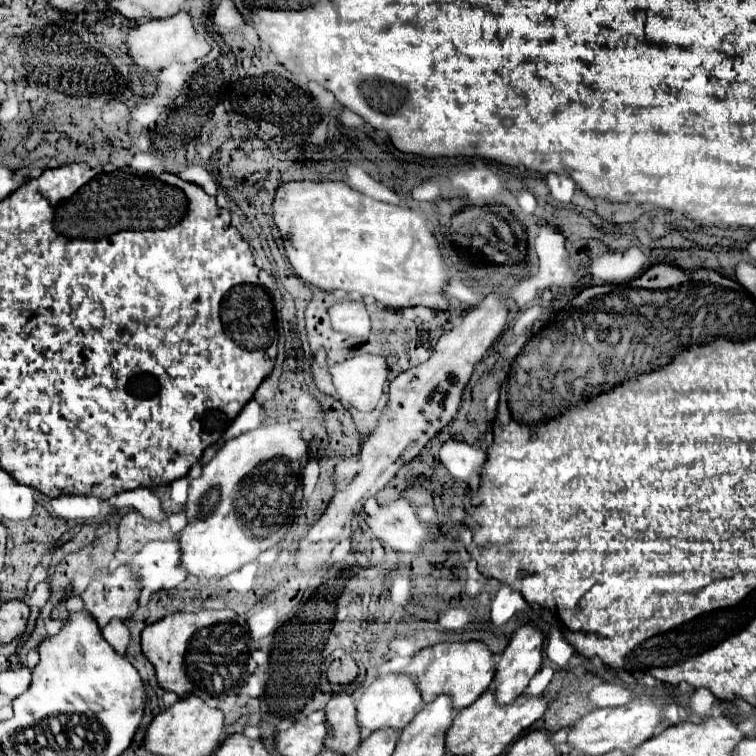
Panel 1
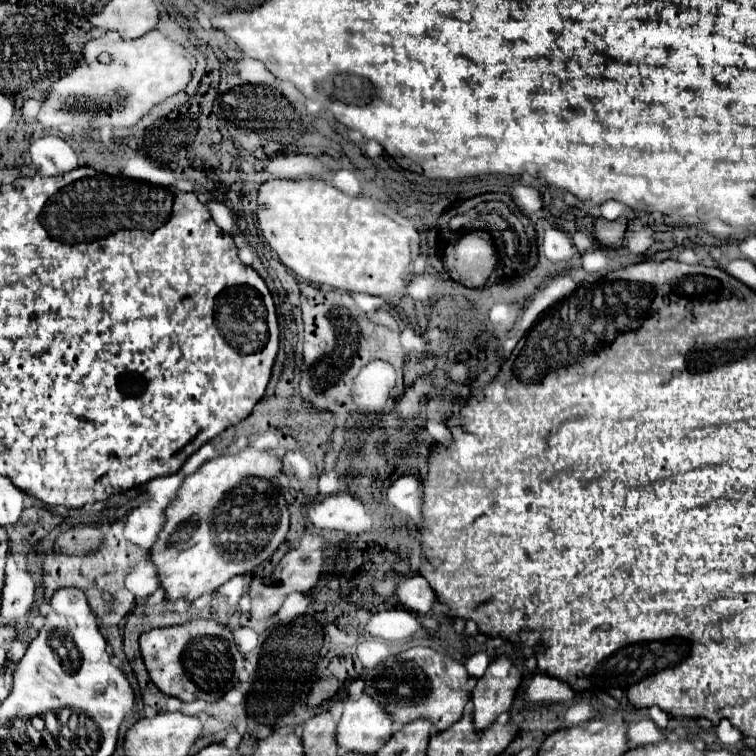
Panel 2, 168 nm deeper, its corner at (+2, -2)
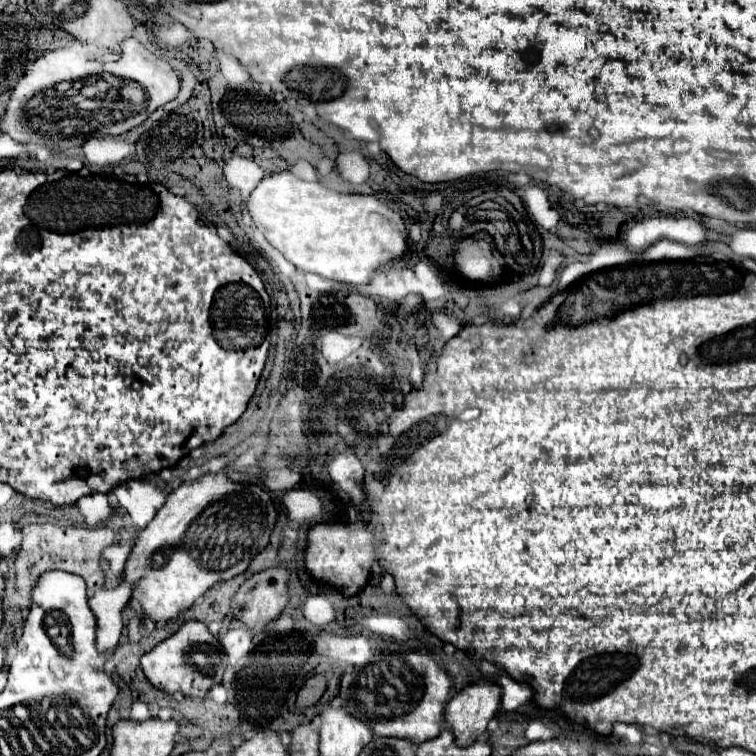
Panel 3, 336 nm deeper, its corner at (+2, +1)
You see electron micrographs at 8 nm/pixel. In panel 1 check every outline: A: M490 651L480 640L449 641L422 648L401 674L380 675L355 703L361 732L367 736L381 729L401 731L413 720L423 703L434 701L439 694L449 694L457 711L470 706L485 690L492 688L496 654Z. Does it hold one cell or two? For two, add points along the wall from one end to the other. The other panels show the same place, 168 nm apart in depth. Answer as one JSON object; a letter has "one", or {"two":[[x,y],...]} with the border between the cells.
{"A":{"two":[[402,673],[408,673],[415,680],[423,702]]}}

